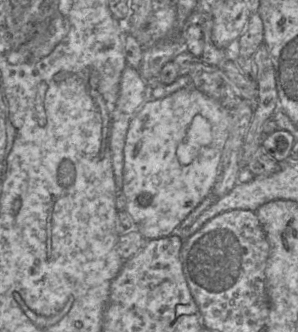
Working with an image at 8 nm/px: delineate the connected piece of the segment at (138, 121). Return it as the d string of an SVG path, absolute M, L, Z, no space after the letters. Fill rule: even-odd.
M195 87L182 88L162 99L146 100L130 121L124 146L123 193L126 196L126 211L135 223L135 229L147 240L173 234L181 222L212 193L216 181L218 165L230 132L231 110L202 93Z

